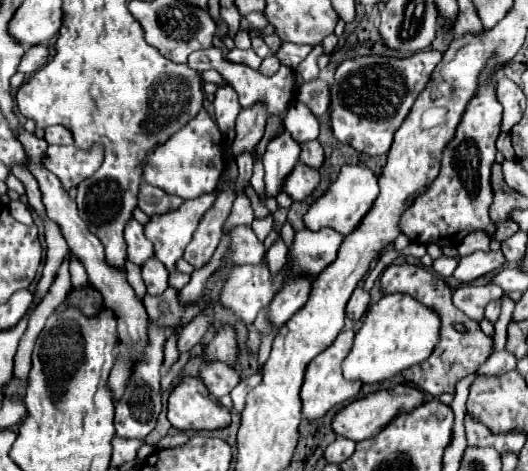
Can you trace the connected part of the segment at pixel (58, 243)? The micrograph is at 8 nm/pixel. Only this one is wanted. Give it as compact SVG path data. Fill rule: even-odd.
M45 216L45 240L47 240L47 256L45 256L45 268L41 274L41 280L37 282L37 288L33 292L33 310L41 304L41 298L45 298L45 294L49 292L49 286L53 284L53 278L61 266L61 262L65 260L65 254L69 254L69 246L65 246L65 238L61 234L61 228Z

